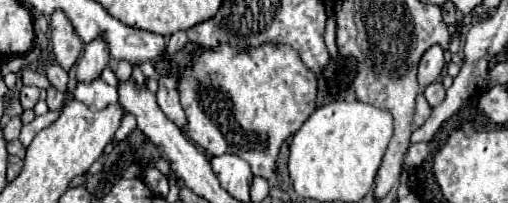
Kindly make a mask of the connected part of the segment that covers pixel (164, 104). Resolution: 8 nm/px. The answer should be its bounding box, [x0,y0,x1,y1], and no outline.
[157,75,187,131]

